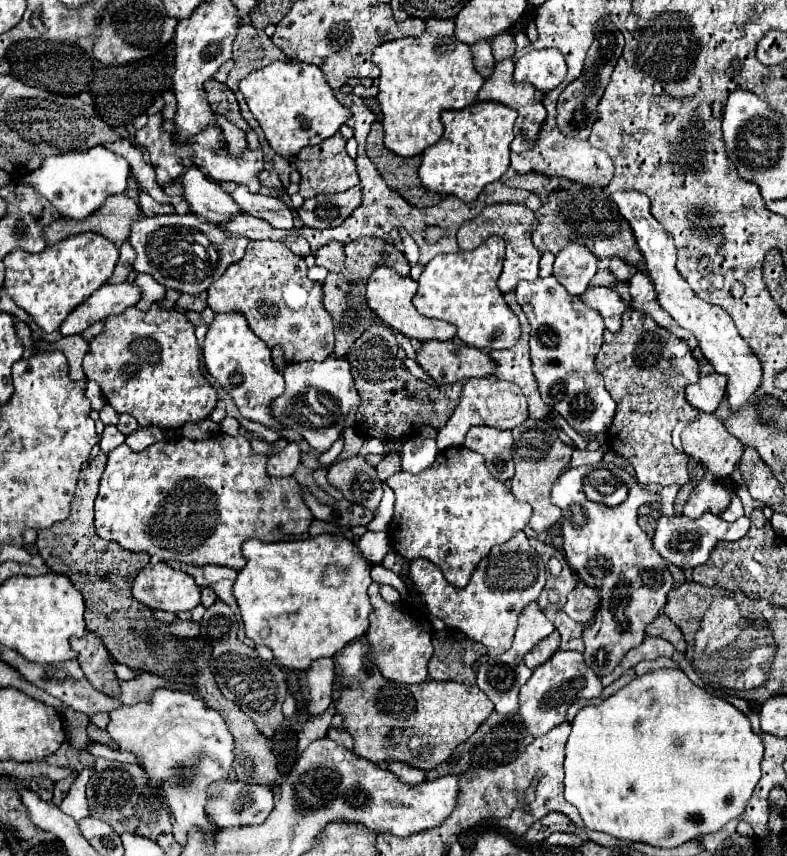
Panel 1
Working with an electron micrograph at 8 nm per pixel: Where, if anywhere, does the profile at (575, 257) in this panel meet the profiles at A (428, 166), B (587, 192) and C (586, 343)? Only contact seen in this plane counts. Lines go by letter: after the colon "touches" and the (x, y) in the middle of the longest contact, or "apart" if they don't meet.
A: apart
B: touches (581, 245)
C: touches (564, 287)

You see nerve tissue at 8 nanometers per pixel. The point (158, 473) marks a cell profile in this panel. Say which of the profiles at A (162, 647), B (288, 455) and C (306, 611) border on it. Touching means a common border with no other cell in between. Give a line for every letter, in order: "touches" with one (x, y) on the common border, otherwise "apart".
A: touches (94, 517)
B: touches (272, 475)
C: touches (261, 541)

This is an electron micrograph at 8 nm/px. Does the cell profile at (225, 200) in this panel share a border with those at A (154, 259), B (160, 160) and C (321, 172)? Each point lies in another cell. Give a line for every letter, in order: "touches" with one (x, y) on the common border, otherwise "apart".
A: touches (203, 217)
B: touches (202, 172)
C: apart

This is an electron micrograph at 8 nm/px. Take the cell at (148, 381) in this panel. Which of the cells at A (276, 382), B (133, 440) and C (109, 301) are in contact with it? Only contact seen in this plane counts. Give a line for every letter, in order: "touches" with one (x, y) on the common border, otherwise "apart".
A: touches (201, 364)
B: touches (154, 425)
C: touches (119, 313)

